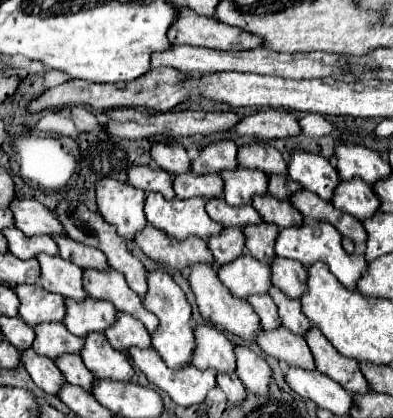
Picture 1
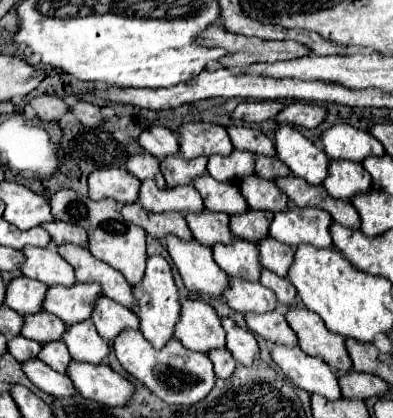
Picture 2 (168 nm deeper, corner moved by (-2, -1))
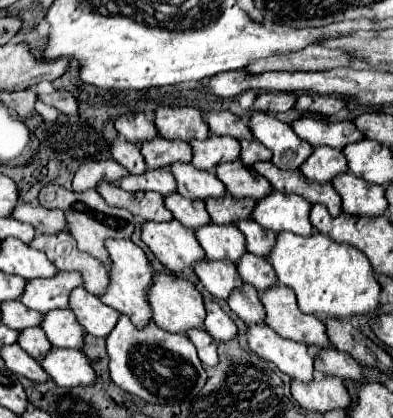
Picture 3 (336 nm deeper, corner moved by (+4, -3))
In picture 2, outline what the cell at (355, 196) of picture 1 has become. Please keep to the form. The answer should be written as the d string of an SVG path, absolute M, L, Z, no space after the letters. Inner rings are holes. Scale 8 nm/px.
M330 160L328 176L322 186L330 196L350 200L354 194L370 190L370 176L362 164L350 160Z

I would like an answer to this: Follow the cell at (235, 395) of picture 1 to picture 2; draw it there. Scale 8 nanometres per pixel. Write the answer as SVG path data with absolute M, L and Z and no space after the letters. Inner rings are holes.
M216 348L216 350L212 350L212 352L208 354L208 358L212 360L214 372L216 372L218 378L230 378L230 376L232 376L232 372L234 372L234 368L236 368L236 362L234 362L232 354L230 354L226 348L220 348L220 350Z

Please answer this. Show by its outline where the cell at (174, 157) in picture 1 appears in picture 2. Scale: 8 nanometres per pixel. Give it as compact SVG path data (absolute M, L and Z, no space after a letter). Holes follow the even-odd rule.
M152 126L152 128L142 130L142 134L140 134L138 140L140 140L140 146L146 152L150 152L152 156L156 156L160 160L164 156L180 152L180 146L178 146L178 140L176 140L174 132L170 132L164 126Z

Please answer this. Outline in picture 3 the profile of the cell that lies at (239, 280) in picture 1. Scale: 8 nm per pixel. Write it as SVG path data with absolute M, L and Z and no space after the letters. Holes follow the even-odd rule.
M206 224L196 230L196 238L204 248L208 260L230 260L238 264L238 260L246 254L246 240L234 224Z

